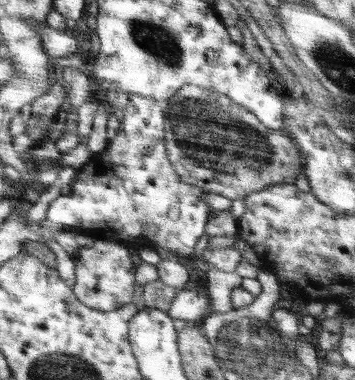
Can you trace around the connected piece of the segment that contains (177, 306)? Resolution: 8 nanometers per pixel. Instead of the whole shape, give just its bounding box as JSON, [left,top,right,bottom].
[167,286,210,323]

